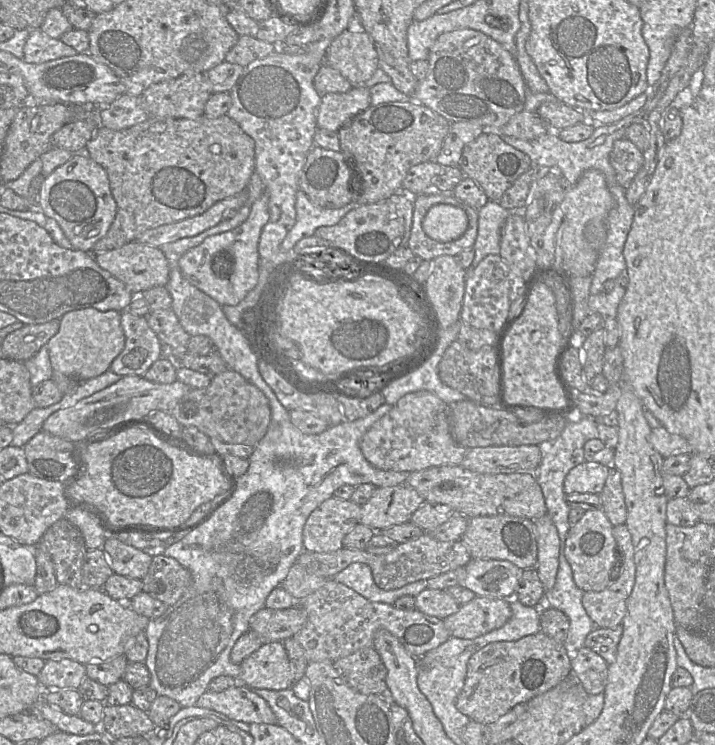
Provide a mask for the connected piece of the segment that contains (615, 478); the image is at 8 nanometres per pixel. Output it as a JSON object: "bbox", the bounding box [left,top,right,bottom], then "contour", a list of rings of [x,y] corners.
{"bbox":[599,464,627,527],"contour":[[[613,464],[608,468],[607,479],[599,497],[601,500],[601,509],[614,527],[626,523],[627,510],[620,472]]]}

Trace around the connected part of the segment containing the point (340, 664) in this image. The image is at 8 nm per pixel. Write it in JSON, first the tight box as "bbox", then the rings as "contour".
{"bbox":[333,647,387,696],"contour":[[[365,647],[333,662],[352,689],[364,695],[387,696],[387,670],[374,647]]]}

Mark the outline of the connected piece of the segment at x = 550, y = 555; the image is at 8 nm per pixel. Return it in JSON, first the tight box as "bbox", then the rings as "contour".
{"bbox":[534,514,560,594],"contour":[[[548,514],[534,520],[534,524],[538,548],[536,570],[546,594],[553,588],[556,581],[560,540],[557,529]]]}

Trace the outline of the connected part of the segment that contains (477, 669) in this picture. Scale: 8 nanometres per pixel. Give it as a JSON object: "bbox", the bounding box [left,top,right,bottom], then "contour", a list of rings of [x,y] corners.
{"bbox":[456,631,571,724],"contour":[[[542,631],[517,641],[490,643],[469,659],[465,683],[457,697],[456,708],[471,721],[492,724],[516,705],[530,701],[569,677],[571,655],[564,644]]]}

